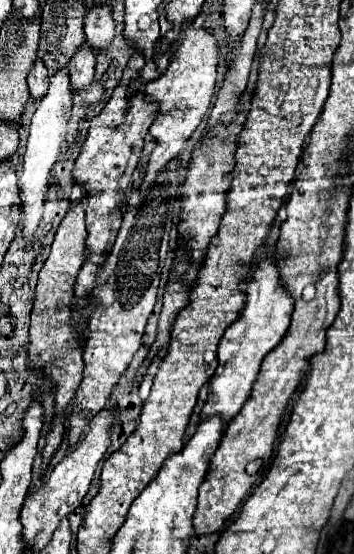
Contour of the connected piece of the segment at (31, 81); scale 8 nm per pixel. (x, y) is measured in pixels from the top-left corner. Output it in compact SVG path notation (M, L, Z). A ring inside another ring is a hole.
M35 63L35 67L31 69L31 75L27 77L27 85L29 85L29 93L35 101L41 101L47 95L47 87L49 87L49 71L43 67L43 63Z

